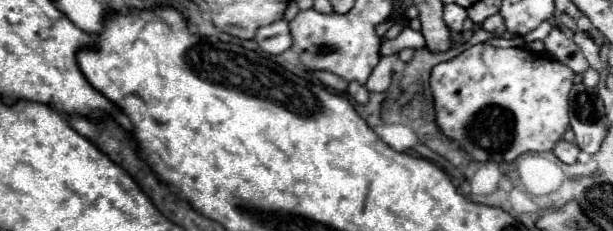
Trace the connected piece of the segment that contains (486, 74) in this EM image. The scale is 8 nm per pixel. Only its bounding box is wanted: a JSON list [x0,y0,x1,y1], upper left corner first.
[430,43,574,163]

